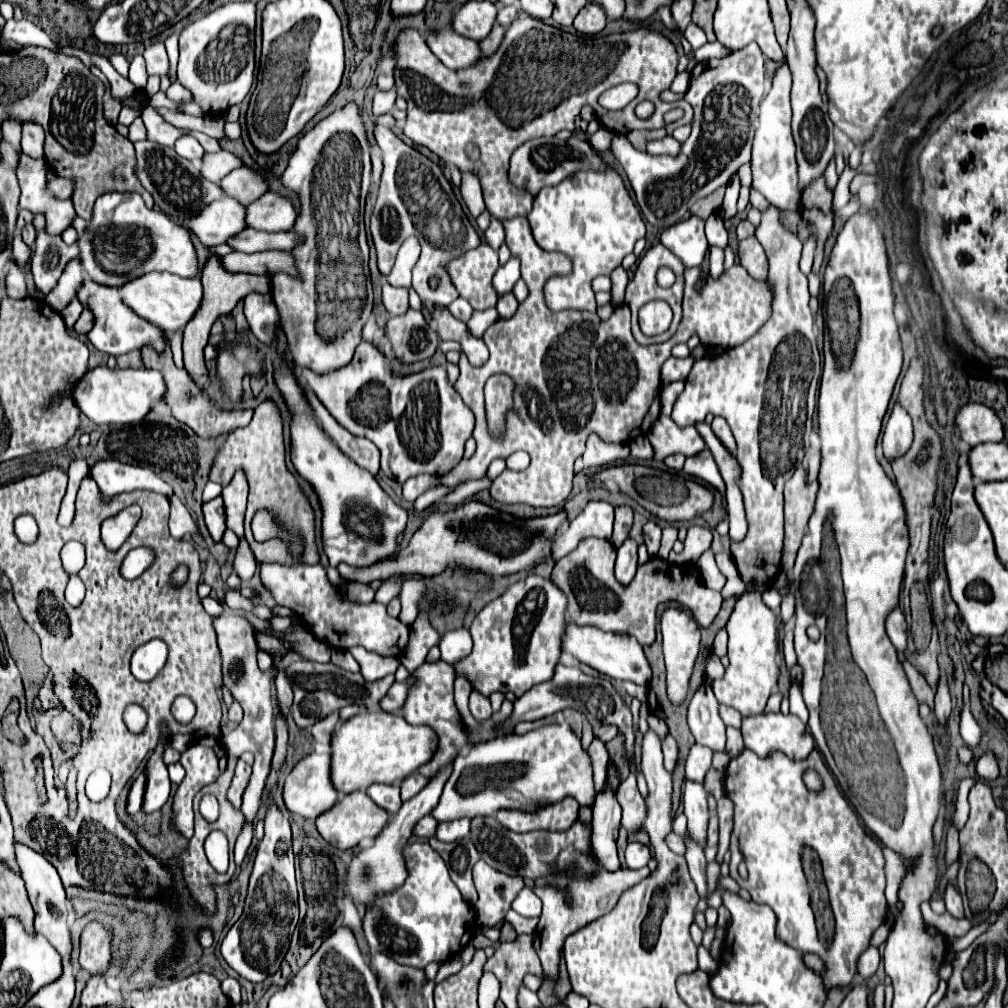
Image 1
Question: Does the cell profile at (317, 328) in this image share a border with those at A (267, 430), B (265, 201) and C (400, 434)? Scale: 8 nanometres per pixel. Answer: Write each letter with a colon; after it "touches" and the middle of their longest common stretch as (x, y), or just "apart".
A: apart
B: touches (296, 217)
C: touches (334, 370)

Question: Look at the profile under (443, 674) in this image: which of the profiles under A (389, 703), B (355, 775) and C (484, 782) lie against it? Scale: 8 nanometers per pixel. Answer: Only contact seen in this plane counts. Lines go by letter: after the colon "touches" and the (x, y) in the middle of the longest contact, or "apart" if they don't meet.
A: touches (408, 692)
B: touches (428, 727)
C: touches (455, 758)

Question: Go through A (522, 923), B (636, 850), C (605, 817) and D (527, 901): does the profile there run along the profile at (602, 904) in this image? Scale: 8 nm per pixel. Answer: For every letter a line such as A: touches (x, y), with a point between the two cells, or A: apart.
A: touches (537, 925)
B: touches (636, 869)
C: touches (611, 871)
D: touches (541, 901)

